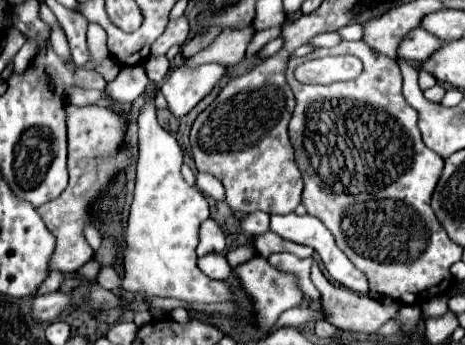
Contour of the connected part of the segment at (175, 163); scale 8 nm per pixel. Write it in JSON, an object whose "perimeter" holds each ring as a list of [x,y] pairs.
{"perimeter":[[[153,101],[141,111],[139,115],[139,157],[137,157],[137,185],[135,185],[135,199],[131,203],[129,213],[129,225],[127,225],[127,251],[123,257],[123,275],[115,273],[103,273],[99,277],[99,283],[117,293],[145,293],[149,297],[175,297],[181,301],[193,301],[193,303],[215,303],[215,301],[227,301],[231,299],[229,289],[221,281],[213,281],[207,275],[201,273],[197,267],[197,243],[199,243],[199,227],[209,217],[209,203],[205,195],[199,193],[197,187],[191,187],[181,177],[181,165],[183,165],[183,151],[173,135],[169,135],[155,119],[155,105]]]}

